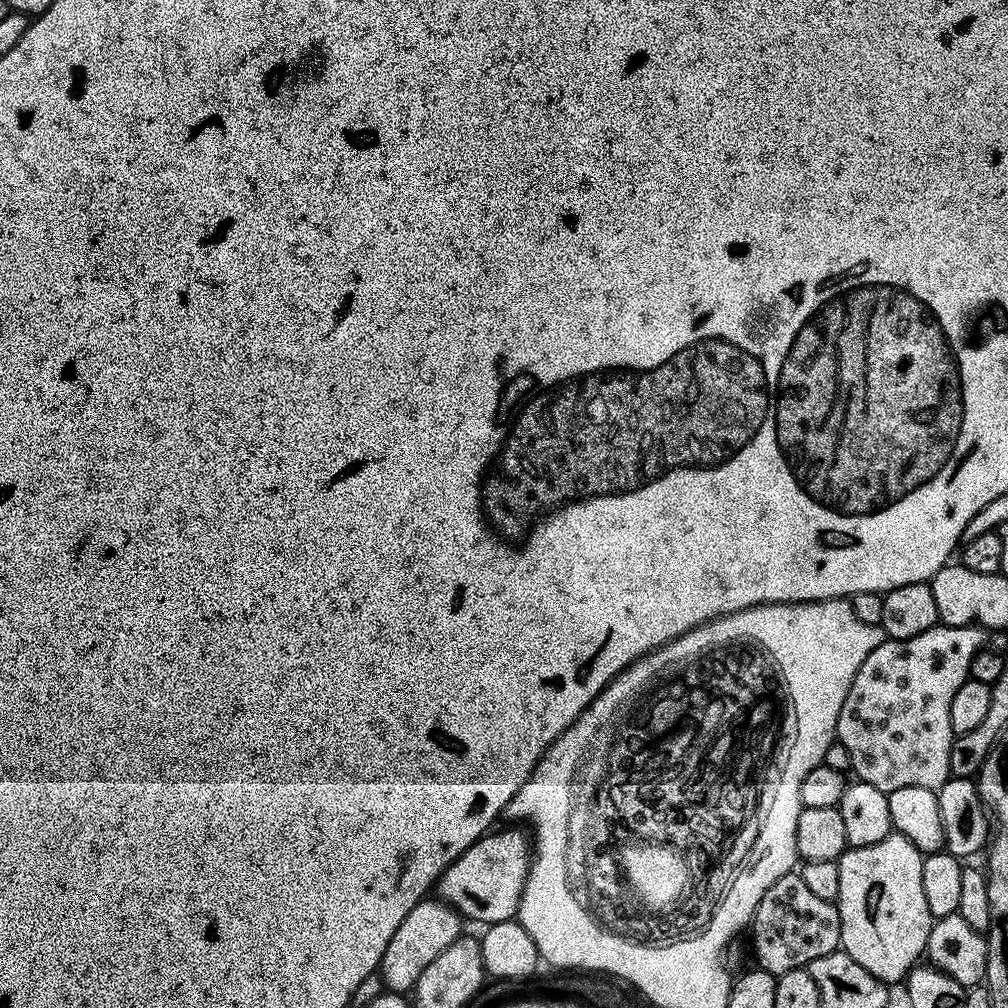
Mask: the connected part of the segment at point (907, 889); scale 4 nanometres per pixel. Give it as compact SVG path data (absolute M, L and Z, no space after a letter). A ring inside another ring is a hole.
M899 834L874 846L848 848L838 861L840 948L889 986L899 985L928 950L934 917L922 890L923 861L920 851Z

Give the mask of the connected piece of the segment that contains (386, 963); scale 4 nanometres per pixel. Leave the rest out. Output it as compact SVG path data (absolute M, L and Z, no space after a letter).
M439 898L419 900L414 910L406 914L402 926L394 930L394 938L390 938L390 946L386 946L386 954L378 969L385 985L396 994L411 993L422 970L426 970L426 966L430 966L430 962L434 962L434 958L438 958L438 954L446 950L446 946L460 939L462 935L460 923L462 923L460 913L443 900Z

